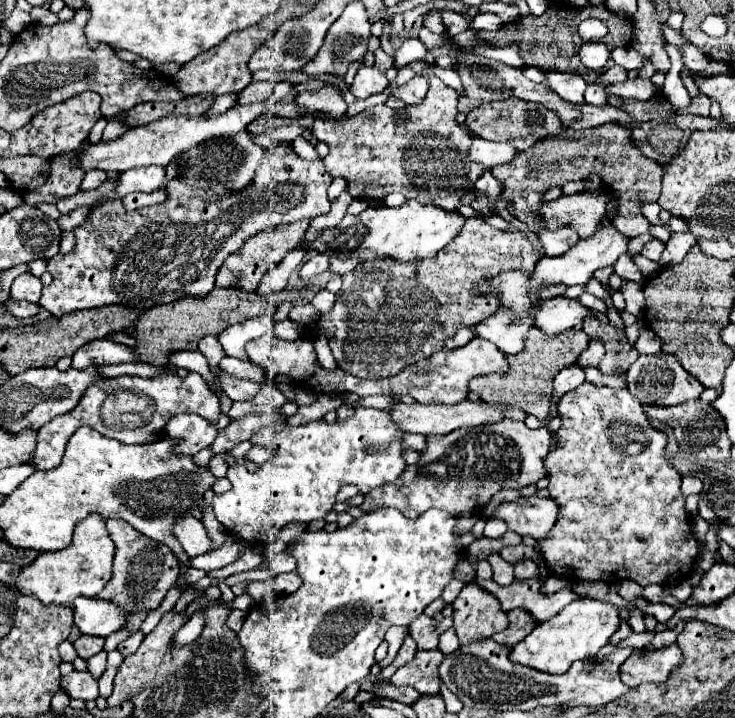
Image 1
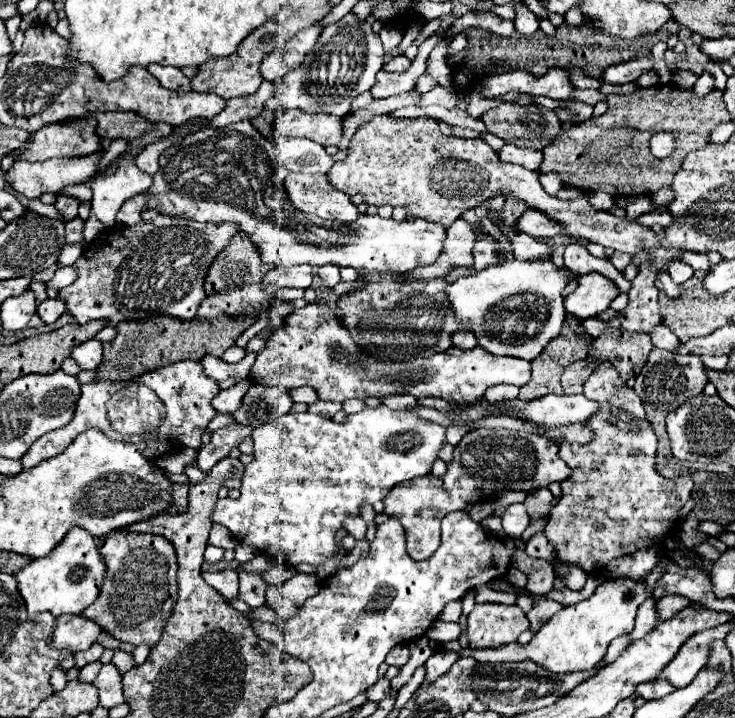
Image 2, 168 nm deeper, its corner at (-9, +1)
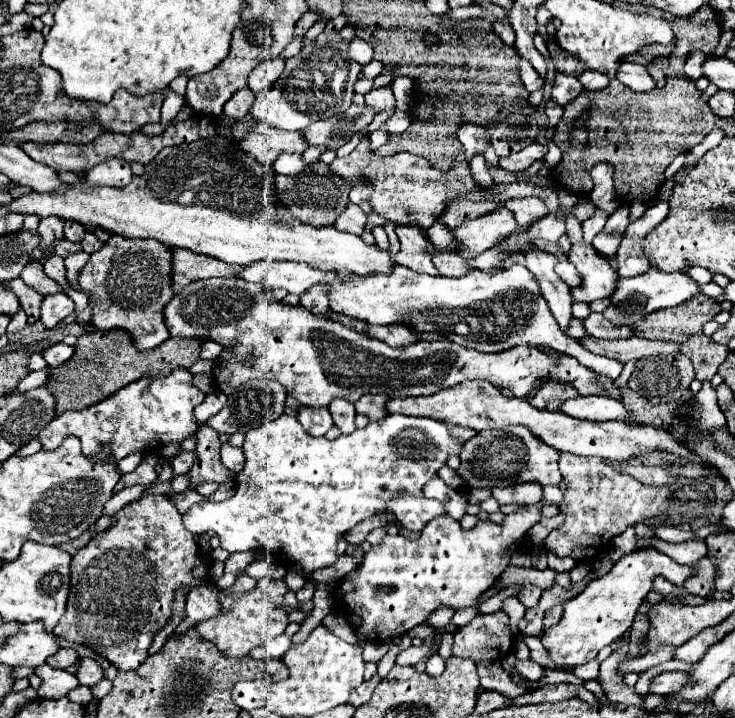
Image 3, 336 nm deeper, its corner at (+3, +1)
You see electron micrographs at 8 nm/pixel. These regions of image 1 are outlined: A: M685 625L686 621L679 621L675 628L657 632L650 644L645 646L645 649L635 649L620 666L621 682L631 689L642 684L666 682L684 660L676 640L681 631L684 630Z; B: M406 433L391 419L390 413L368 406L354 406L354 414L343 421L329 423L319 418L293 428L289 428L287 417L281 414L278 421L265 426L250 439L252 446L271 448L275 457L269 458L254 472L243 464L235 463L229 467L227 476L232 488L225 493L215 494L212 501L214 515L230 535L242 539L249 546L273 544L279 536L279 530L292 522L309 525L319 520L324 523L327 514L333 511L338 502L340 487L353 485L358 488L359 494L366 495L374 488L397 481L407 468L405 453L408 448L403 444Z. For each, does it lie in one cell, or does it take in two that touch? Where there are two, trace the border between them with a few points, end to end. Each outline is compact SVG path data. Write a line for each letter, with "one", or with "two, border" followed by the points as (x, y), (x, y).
A: two, border (675, 643), (654, 650), (643, 649)
B: one

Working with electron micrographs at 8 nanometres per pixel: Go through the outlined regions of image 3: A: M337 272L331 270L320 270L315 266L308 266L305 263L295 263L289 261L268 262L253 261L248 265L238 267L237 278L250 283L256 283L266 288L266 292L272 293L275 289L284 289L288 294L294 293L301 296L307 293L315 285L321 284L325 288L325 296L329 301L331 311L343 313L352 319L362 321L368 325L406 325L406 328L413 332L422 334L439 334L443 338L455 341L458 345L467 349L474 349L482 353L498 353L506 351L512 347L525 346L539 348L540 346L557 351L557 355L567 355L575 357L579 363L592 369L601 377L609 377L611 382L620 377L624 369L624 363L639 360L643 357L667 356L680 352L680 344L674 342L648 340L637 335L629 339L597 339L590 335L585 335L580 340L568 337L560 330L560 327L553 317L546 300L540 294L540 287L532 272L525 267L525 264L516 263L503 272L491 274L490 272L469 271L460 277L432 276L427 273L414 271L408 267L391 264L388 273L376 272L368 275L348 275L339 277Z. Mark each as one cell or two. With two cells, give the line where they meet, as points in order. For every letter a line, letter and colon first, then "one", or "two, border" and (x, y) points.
A: two, border (579, 340), (590, 352), (613, 358), (623, 364)

